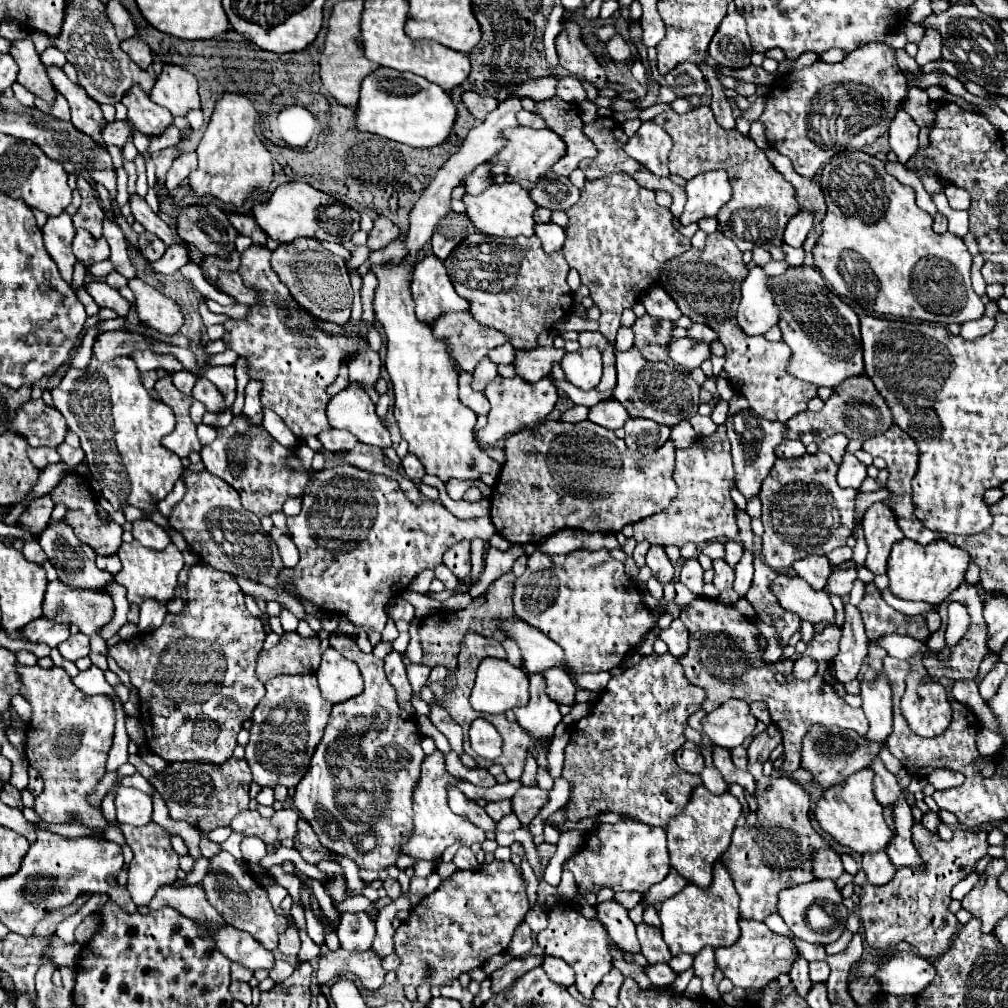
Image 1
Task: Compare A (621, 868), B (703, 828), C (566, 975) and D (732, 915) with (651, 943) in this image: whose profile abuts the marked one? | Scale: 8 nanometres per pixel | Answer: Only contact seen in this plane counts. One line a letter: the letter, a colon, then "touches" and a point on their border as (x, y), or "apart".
A: apart
B: apart
C: apart
D: touches (665, 942)

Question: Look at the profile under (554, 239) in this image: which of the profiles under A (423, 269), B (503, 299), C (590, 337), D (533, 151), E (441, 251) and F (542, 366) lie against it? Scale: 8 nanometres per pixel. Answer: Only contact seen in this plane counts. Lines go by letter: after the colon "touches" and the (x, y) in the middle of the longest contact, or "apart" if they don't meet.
A: apart
B: touches (543, 247)
C: apart
D: apart
E: apart
F: apart

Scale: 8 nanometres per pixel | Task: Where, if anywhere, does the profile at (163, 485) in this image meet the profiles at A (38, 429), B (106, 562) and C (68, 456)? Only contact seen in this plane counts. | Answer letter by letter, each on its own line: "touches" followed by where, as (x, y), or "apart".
A: touches (62, 415)
B: apart
C: touches (83, 452)

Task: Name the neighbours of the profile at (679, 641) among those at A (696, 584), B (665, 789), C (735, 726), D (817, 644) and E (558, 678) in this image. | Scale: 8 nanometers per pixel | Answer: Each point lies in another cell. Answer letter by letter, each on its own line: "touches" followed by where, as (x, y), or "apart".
A: apart
B: touches (674, 655)
C: apart
D: touches (688, 636)
E: apart

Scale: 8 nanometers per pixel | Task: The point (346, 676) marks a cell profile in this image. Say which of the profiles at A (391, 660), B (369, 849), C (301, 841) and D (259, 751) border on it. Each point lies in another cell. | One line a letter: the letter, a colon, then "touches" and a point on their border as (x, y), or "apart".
A: apart
B: touches (359, 670)
C: apart
D: touches (321, 691)

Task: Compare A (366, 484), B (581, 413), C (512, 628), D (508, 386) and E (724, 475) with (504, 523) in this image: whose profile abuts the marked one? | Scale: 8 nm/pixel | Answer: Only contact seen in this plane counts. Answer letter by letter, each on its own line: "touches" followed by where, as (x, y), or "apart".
A: touches (493, 524)
B: touches (573, 422)
C: apart
D: touches (524, 428)
E: touches (675, 495)

